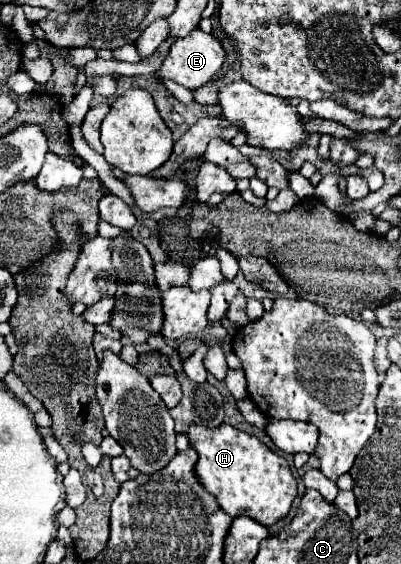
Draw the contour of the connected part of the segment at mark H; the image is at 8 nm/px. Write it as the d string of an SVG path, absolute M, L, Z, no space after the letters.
M229 424L219 428L189 426L189 440L199 456L195 466L197 480L229 516L249 516L263 526L271 526L287 516L297 496L297 482L283 456L271 452L259 438Z

